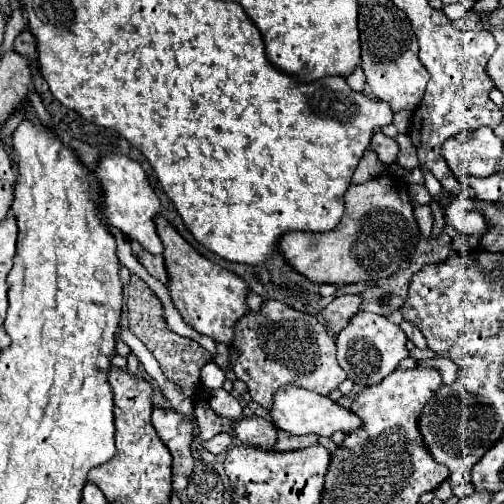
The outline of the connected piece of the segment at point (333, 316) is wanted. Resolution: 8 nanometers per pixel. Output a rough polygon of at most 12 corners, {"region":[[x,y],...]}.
{"region":[[339,295],[323,317],[331,333],[339,333],[361,311],[363,297]]}

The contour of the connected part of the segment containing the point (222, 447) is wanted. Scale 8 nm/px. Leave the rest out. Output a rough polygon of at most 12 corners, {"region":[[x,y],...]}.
{"region":[[219,433],[205,441],[207,451],[219,455],[231,447],[231,435]]}

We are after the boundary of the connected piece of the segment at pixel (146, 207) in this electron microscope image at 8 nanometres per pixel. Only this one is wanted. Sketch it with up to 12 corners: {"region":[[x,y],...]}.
{"region":[[109,155],[95,173],[103,213],[127,239],[163,255],[161,201],[143,167]]}

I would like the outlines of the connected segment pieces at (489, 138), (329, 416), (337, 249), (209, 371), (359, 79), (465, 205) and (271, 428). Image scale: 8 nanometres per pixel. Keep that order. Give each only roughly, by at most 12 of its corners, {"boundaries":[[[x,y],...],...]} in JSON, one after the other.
{"boundaries":[[[491,127],[449,137],[443,157],[457,178],[488,177],[503,153]],[[277,391],[271,419],[291,435],[347,435],[363,425],[329,397]],[[391,175],[349,185],[329,233],[285,233],[315,283],[393,275],[419,225]],[[213,361],[201,369],[201,383],[219,389],[225,373]],[[361,65],[349,73],[347,83],[355,89],[363,89],[365,77]],[[467,193],[445,207],[449,225],[469,237],[489,231]],[[261,417],[235,423],[235,435],[261,451],[275,449],[279,429]]]}

